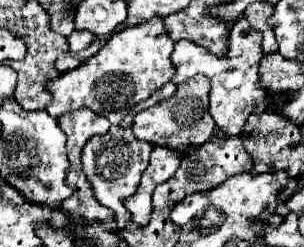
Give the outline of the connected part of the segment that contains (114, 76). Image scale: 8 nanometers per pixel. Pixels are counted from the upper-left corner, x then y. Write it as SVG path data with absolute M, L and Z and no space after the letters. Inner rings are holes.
M160 17L136 27L126 27L124 31L116 33L98 51L98 55L82 63L78 69L50 81L48 91L52 95L52 103L46 107L46 111L52 117L60 117L68 111L88 107L94 113L104 115L112 125L120 123L140 101L148 99L174 77L174 67L170 61L172 49L174 43L168 37Z

